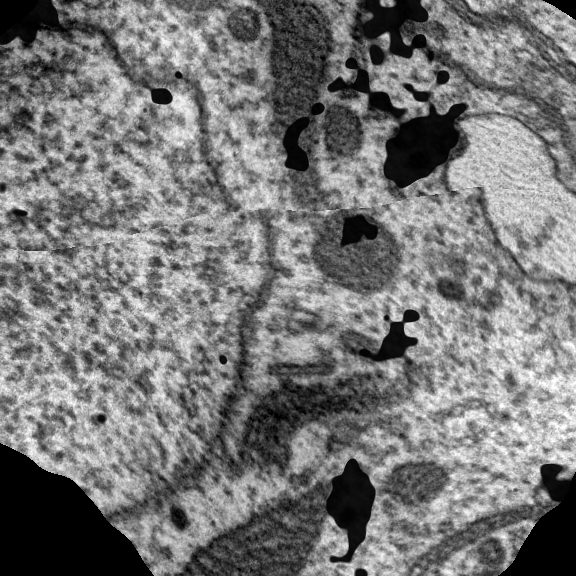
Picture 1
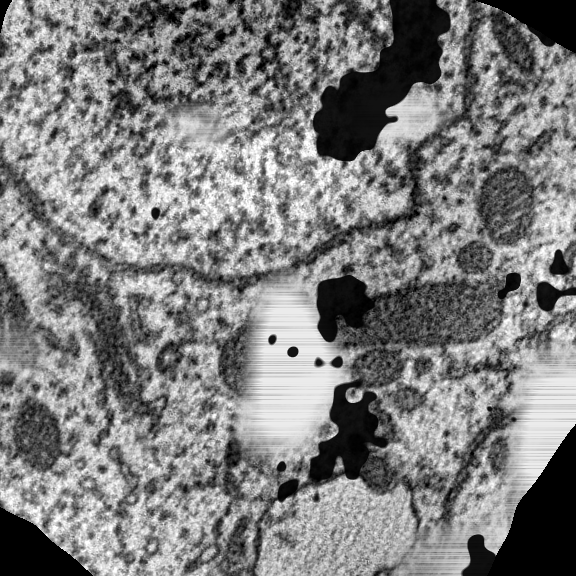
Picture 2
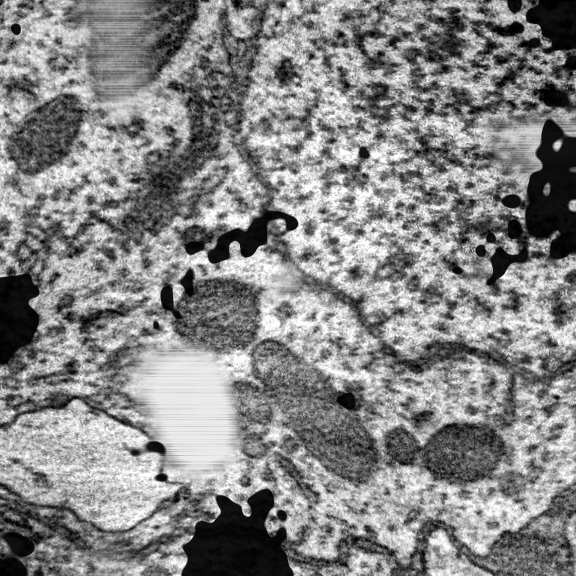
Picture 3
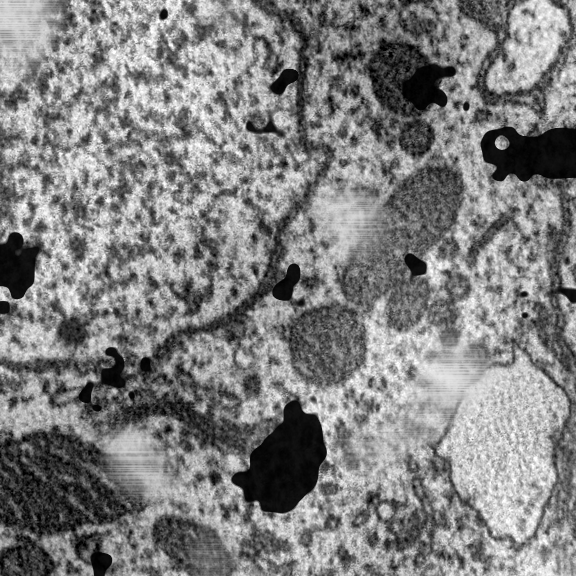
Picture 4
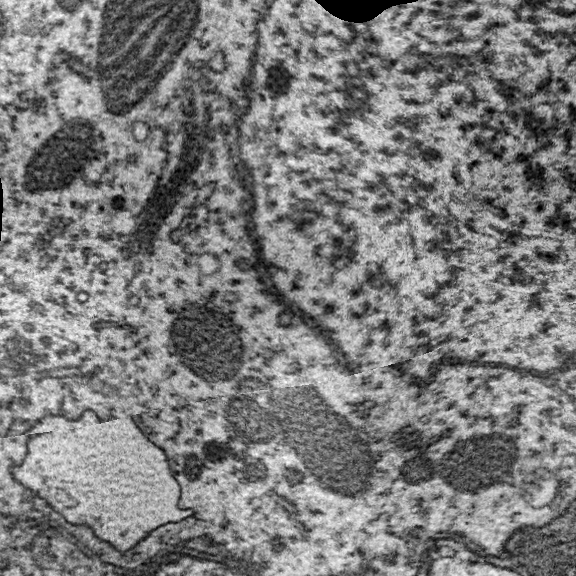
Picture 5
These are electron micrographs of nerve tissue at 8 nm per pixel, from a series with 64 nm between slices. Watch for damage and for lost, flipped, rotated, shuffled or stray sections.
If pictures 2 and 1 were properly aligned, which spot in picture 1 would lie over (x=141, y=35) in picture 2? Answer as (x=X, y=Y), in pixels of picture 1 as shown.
(x=33, y=337)

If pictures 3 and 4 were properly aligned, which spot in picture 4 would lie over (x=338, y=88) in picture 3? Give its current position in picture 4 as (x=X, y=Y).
(x=75, y=273)

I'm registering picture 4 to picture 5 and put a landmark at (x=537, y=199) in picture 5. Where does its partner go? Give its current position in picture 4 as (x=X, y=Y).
(x=86, y=67)

